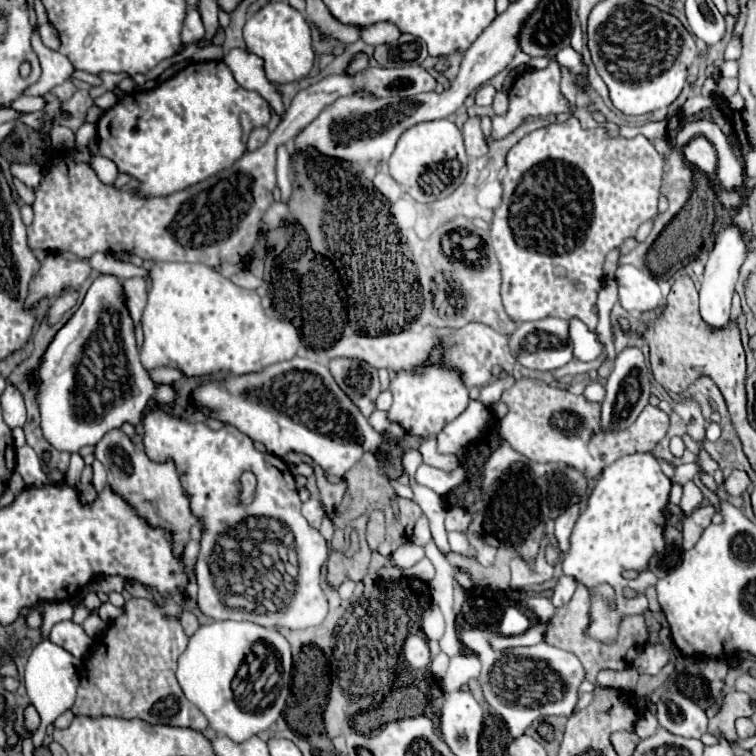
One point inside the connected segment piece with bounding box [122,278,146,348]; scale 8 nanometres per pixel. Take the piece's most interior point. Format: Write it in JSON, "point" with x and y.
{"point":[134,289]}

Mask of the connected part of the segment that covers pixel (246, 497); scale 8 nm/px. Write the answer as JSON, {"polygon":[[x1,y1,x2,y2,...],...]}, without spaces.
{"polygon":[[250,472,242,474,242,502,250,502,250,498,254,496,254,486,256,486,254,474]]}

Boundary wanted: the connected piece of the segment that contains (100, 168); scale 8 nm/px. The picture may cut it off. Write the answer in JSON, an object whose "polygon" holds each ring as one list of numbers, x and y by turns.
{"polygon":[[100,154,92,156,92,170,96,172,98,180,104,182,104,184,114,184,114,178,118,176,114,162,110,162,108,158,102,158]]}

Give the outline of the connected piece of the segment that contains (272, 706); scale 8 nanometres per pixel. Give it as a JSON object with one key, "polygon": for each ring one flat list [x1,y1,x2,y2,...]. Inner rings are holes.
{"polygon":[[216,620,200,626,188,642,188,648,178,658,176,680,184,696,208,718,210,728,218,734,232,738,234,742,244,742,246,738,266,730,278,720,286,706,290,694,290,672,292,672,292,654,288,640,274,628,264,628,254,622,238,620],[242,666,248,666,248,672,240,672]]}

